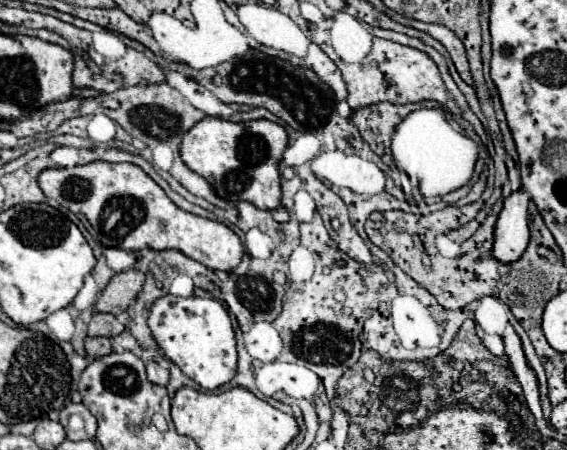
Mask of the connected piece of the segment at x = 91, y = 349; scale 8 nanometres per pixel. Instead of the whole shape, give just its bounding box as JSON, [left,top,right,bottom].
[86,338,110,358]

